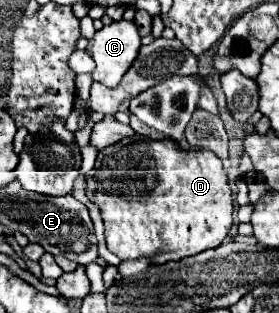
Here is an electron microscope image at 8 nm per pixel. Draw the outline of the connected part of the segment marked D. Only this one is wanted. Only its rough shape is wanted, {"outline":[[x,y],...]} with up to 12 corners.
{"outline":[[143,135],[87,177],[107,249],[179,261],[223,243],[221,159]]}

